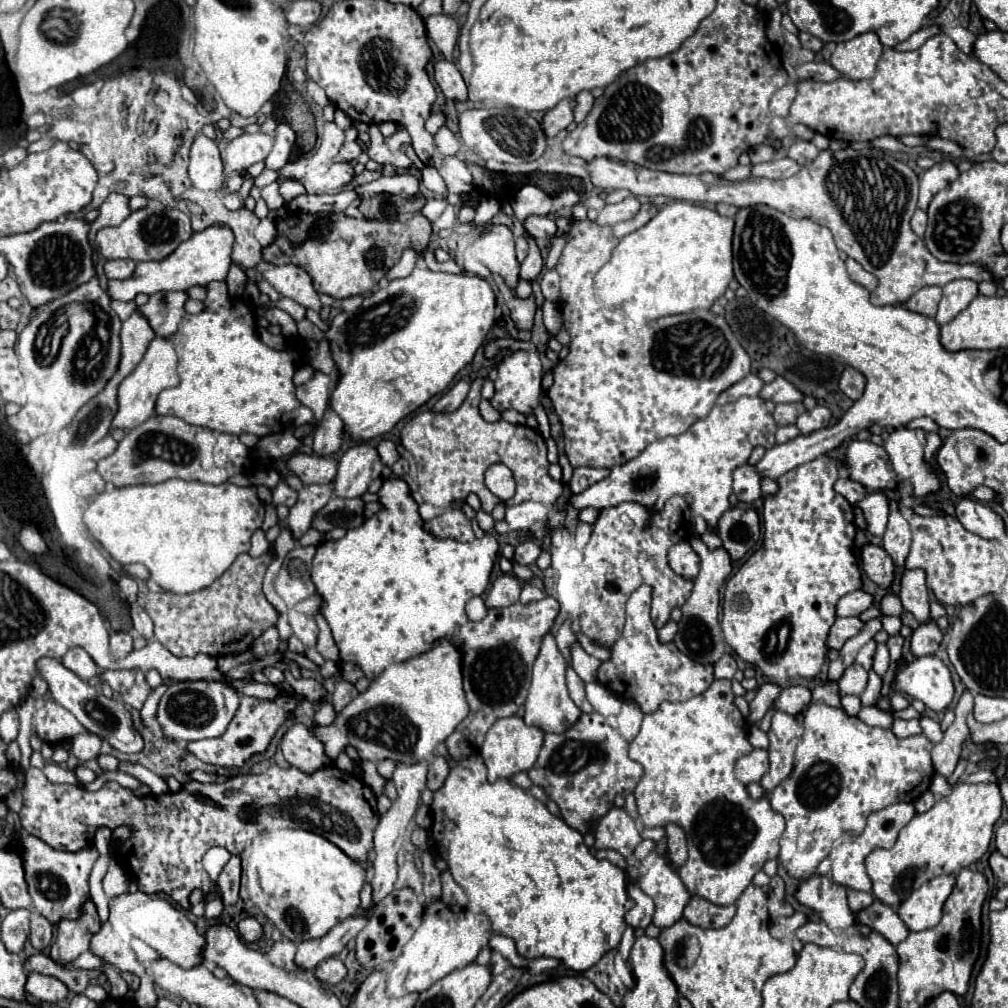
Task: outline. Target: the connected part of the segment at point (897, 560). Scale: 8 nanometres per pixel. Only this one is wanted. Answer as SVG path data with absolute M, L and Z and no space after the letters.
M891 501L891 515L887 523L887 531L883 535L883 549L893 557L893 563L903 567L905 557L911 547L911 531L909 523L903 519L903 515L897 509L897 503Z

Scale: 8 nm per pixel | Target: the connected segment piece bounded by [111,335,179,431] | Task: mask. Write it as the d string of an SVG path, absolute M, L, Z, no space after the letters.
M175 335L171 339L159 339L155 337L149 343L147 353L143 355L143 359L139 361L139 365L121 381L119 389L117 389L117 413L111 421L111 429L135 429L139 423L147 421L149 417L155 415L155 401L157 395L167 389L167 387L175 387L179 383L179 375L177 375L177 355L175 355Z

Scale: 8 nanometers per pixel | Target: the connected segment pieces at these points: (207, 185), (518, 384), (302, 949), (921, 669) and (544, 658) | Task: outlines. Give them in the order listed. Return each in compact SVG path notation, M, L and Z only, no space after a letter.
M197 135L193 141L189 179L199 191L217 191L223 185L223 163L217 143L205 135Z
M515 351L513 355L505 357L499 363L499 375L495 379L495 397L491 399L491 405L497 411L505 411L505 409L515 409L523 415L533 413L537 417L538 431L543 435L544 439L551 436L550 424L548 416L545 415L541 403L539 403L539 393L541 393L541 361L537 357L537 353L533 351Z
M361 911L359 915L347 917L345 921L337 923L325 937L299 943L297 955L295 955L297 965L303 969L315 969L321 961L339 955L343 947L367 925L367 921L369 921L369 915Z
M935 655L903 665L895 675L895 687L911 699L921 699L933 711L945 711L955 693L947 665Z
M551 629L543 637L541 651L533 663L533 681L529 687L527 701L525 701L523 719L527 725L539 727L545 733L559 733L559 731L567 731L567 727L571 727L579 717L581 717L581 711L569 697L567 683L565 683L565 659L557 647L557 641L555 641L553 629Z

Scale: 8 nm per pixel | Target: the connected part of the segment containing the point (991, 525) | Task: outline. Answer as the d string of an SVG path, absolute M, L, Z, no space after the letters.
M963 499L957 505L955 515L967 531L971 531L983 539L997 539L997 541L1007 539L1007 529L1005 529L1003 517L981 501Z

